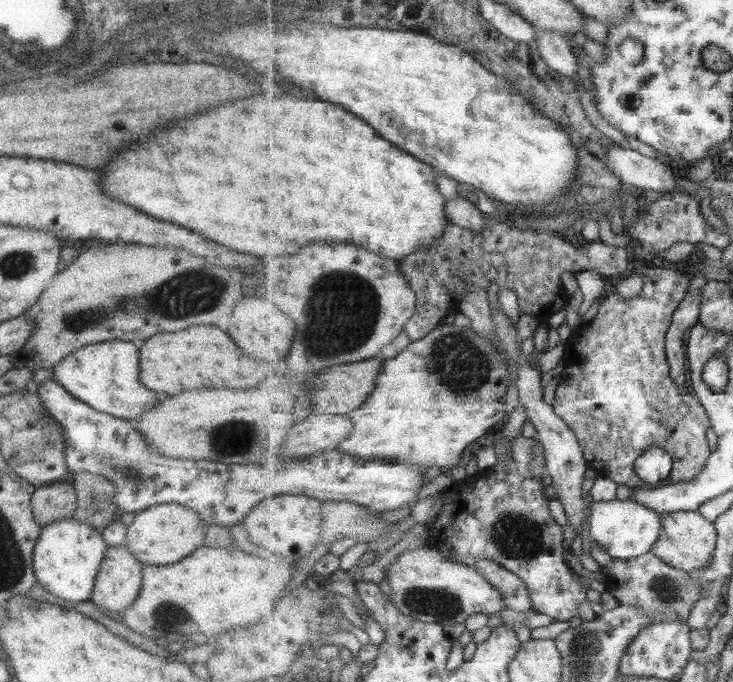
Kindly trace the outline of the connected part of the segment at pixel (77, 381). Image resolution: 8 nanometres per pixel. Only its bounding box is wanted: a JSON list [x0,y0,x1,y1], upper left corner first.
[52,340,164,420]

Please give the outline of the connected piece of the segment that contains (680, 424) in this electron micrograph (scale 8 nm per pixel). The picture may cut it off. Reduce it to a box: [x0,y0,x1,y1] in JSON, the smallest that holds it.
[554,267,714,489]

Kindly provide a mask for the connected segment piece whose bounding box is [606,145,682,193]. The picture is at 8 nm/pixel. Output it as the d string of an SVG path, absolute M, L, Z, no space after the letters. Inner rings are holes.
M614 145L606 160L610 162L610 170L616 174L622 182L634 184L641 192L655 190L658 192L669 193L682 191L674 171L664 162L631 148L626 149L622 145Z

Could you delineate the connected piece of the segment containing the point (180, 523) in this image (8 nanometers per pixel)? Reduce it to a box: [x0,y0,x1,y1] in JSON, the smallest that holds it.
[126,503,207,565]

